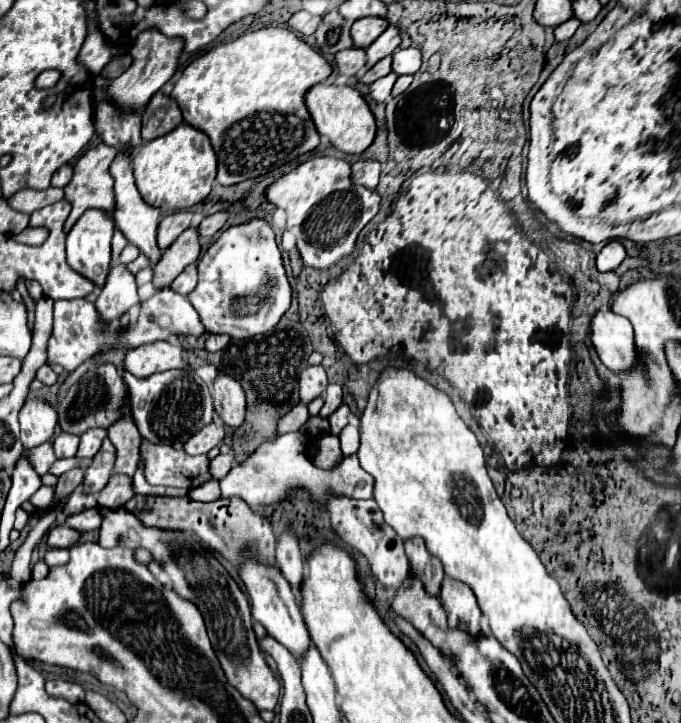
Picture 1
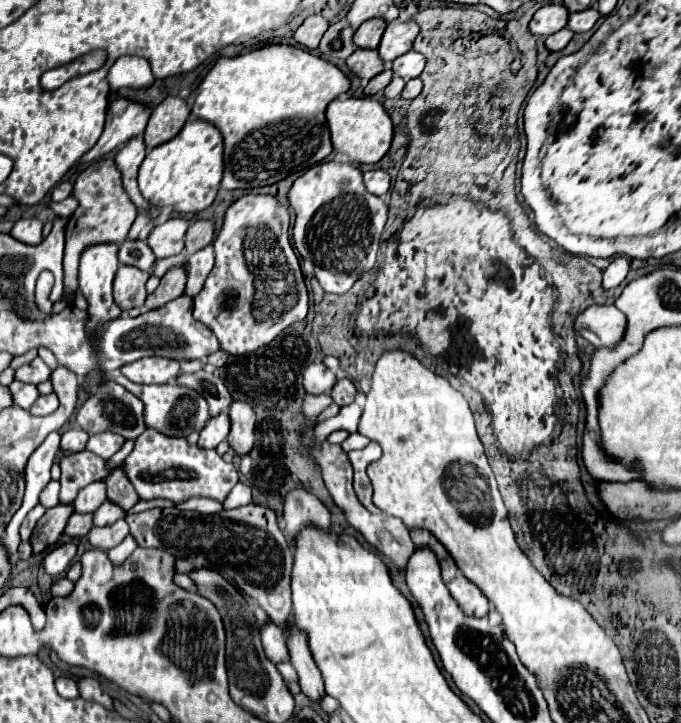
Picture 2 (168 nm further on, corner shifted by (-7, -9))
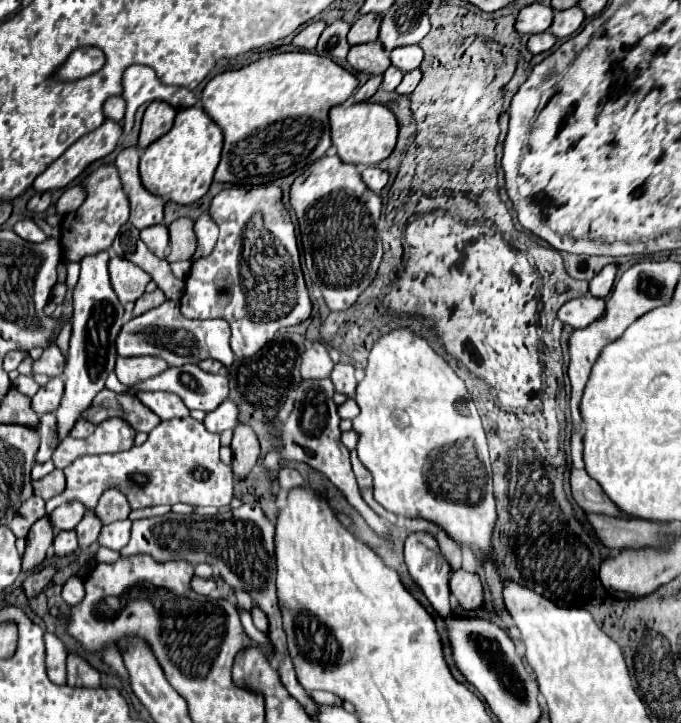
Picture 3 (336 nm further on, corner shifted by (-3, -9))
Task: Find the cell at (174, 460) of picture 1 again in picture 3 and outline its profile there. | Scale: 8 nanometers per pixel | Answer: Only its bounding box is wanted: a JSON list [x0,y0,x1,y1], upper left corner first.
[47,416,235,512]

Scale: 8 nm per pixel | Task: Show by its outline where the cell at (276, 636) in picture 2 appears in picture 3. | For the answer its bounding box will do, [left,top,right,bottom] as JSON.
[251,604,269,632]

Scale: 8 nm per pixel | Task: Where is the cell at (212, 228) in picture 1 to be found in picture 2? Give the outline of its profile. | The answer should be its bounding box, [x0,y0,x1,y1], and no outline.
[185,220,215,252]

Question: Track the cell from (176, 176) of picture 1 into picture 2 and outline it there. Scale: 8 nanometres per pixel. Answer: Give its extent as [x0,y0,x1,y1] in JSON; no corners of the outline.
[139,122,223,214]

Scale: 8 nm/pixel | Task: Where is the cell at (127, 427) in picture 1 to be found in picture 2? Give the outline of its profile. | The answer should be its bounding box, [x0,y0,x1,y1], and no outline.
[105,466,137,510]

